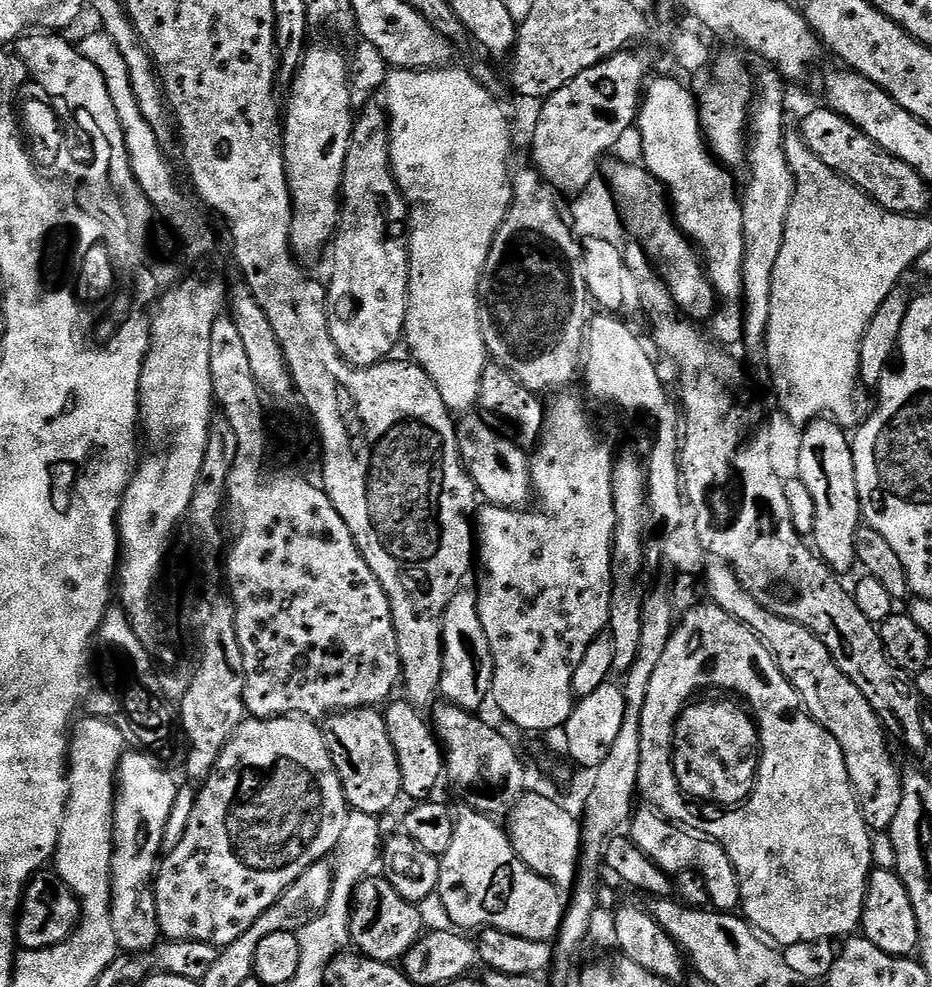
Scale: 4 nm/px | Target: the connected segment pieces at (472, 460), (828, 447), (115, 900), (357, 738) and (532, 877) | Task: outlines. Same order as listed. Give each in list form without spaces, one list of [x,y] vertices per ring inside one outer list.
[[[487,419],[476,420],[472,428],[459,433],[458,447],[460,449],[460,463],[463,464],[468,477],[476,483],[476,491],[484,496],[489,505],[497,508],[523,509],[529,499],[533,499],[532,470],[530,456],[521,448],[515,439],[507,440],[500,432],[491,428]]]
[[[819,418],[808,424],[799,433],[800,446],[795,449],[799,465],[794,469],[812,499],[812,516],[816,521],[812,524],[811,543],[820,559],[837,574],[857,567],[856,535],[862,527],[852,442],[843,430],[832,418]]]
[[[140,750],[125,751],[124,756],[120,760],[120,770],[118,773],[118,791],[116,793],[116,815],[114,817],[114,847],[112,850],[112,909],[110,910],[110,922],[114,926],[114,938],[116,939],[117,949],[121,953],[131,954],[134,952],[145,952],[160,943],[162,937],[160,927],[158,926],[157,910],[156,910],[156,893],[154,891],[154,877],[158,871],[158,861],[162,856],[162,838],[166,830],[166,824],[169,821],[168,811],[174,806],[174,798],[178,791],[178,783],[164,768],[159,768],[154,761],[151,760],[151,755],[145,754]]]
[[[376,708],[338,712],[323,721],[322,731],[326,750],[330,750],[330,758],[342,782],[349,809],[377,818],[383,817],[383,812],[390,811],[396,799],[402,796],[398,760],[383,715]]]
[[[475,810],[467,811],[455,817],[450,850],[446,850],[446,854],[439,857],[438,897],[440,896],[440,904],[444,907],[445,914],[460,930],[493,928],[496,932],[514,934],[518,938],[551,941],[560,930],[566,907],[561,889],[554,887],[546,878],[534,874],[522,863],[516,851],[512,849],[512,841],[509,840],[505,829],[501,825],[499,828],[492,821],[495,819],[491,815]]]

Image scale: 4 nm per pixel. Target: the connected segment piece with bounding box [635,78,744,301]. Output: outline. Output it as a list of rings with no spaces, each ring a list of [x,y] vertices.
[[[649,79],[642,93],[640,115],[636,117],[635,127],[638,132],[640,128],[643,167],[664,185],[676,224],[698,249],[708,281],[716,289],[717,297],[721,301],[739,301],[742,296],[742,258],[744,257],[741,197],[738,195],[738,184],[732,181],[733,173],[712,155],[704,139],[704,132],[700,129],[697,97],[691,96],[676,80]]]

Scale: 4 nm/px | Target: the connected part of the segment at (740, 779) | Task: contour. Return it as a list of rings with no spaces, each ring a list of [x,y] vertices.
[[[720,702],[691,703],[676,721],[673,736],[673,768],[680,790],[689,799],[718,804],[721,808],[739,807],[751,797],[759,771],[760,734],[755,719],[745,710]]]

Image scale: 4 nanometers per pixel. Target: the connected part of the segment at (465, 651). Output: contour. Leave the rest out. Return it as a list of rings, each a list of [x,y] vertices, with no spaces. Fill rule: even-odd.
[[[461,590],[450,598],[442,618],[442,678],[439,695],[447,703],[473,714],[489,703],[494,682],[494,654],[490,654],[490,642],[486,630],[482,630],[482,618],[478,618],[476,592]]]

